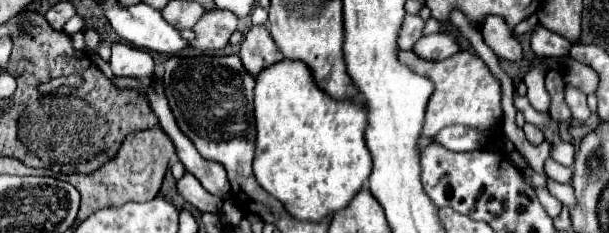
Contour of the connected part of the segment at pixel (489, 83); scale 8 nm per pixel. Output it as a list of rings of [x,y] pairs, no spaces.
[[[407,50],[407,52],[401,52],[399,58],[415,74],[429,78],[435,86],[435,90],[427,102],[421,138],[433,138],[441,128],[451,126],[451,124],[473,126],[485,134],[489,130],[499,130],[499,126],[503,122],[501,82],[491,74],[487,64],[479,56],[463,50],[463,52],[457,52],[445,60],[433,62],[433,60],[423,60],[423,58],[415,56],[411,50]]]

